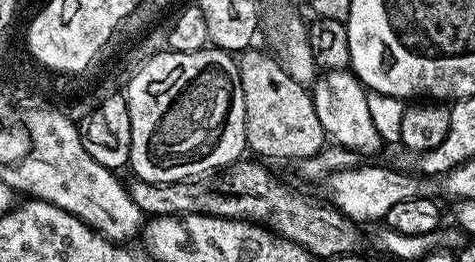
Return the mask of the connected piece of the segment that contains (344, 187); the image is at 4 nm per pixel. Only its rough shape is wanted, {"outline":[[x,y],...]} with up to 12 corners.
{"outline":[[356,164],[326,179],[346,218],[375,224],[428,193],[414,173]]}

